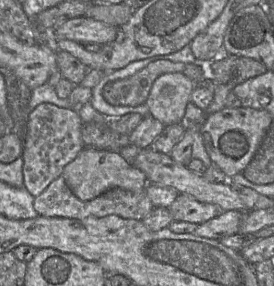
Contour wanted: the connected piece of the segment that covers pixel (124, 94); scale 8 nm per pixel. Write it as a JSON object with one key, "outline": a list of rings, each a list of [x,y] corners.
{"outline":[[[156,60],[129,78],[107,84],[103,90],[104,99],[113,106],[145,104],[154,81],[162,74],[173,72],[184,74],[194,83],[205,78],[199,64]]]}

